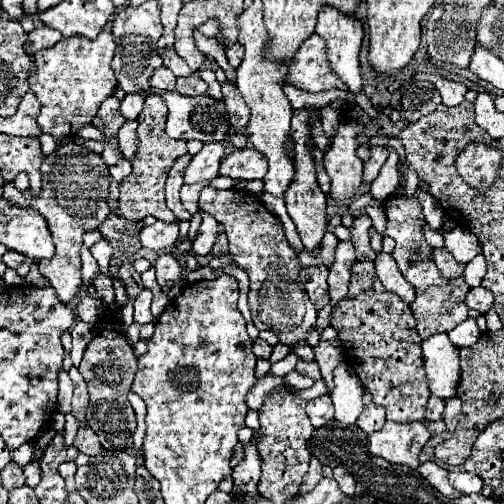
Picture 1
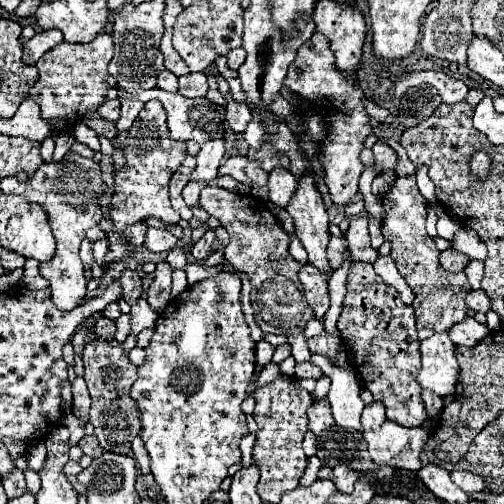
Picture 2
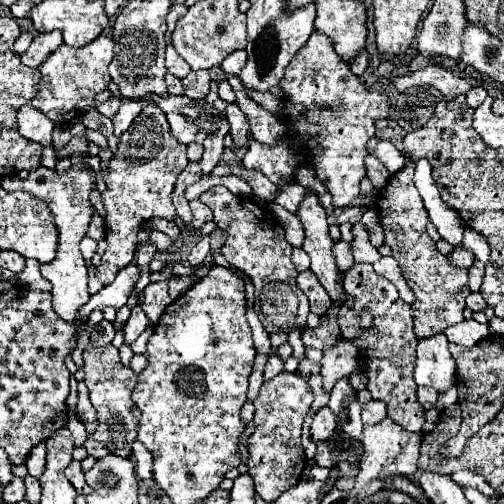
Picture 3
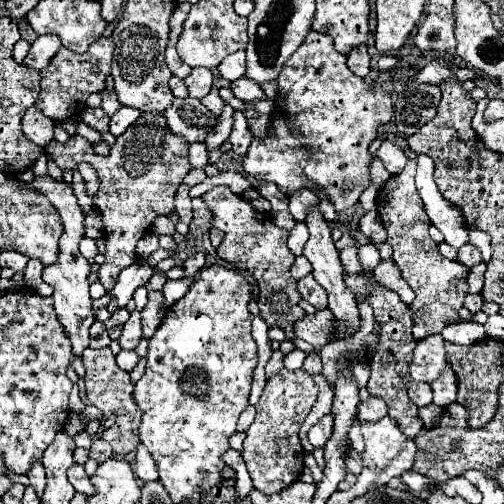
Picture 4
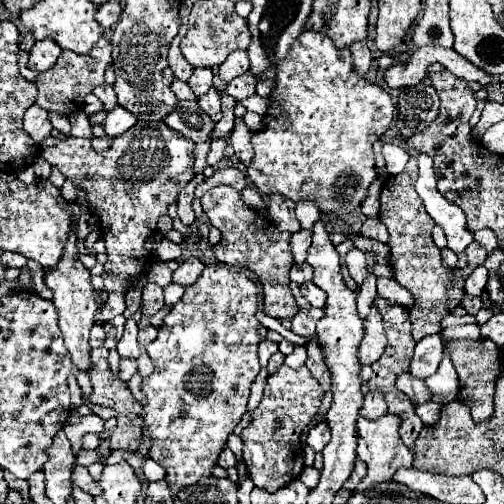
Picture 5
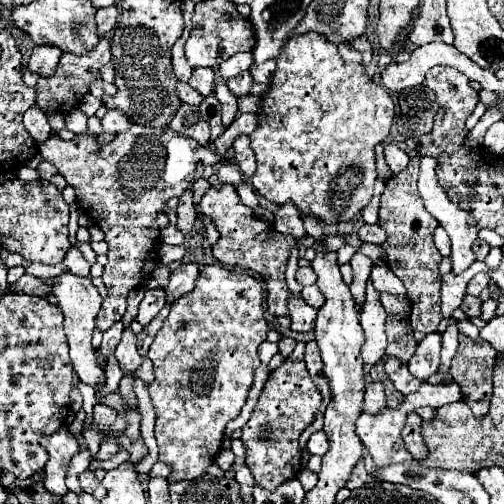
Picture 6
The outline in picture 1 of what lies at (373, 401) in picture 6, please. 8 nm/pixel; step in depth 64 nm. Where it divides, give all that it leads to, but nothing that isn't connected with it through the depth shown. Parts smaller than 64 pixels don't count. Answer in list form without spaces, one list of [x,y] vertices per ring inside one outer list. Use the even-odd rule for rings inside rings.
[[[368,404],[368,406],[362,410],[360,418],[358,418],[358,426],[360,426],[366,434],[380,430],[380,428],[384,426],[384,422],[386,422],[386,418],[384,418],[384,408],[380,408],[378,404]]]

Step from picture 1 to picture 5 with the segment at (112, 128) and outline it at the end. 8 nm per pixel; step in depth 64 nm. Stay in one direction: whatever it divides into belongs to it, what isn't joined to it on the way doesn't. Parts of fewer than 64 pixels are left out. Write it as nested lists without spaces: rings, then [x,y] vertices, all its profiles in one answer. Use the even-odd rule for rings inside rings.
[[[102,84],[100,88],[94,88],[92,92],[102,100],[104,110],[112,110],[112,108],[116,108],[116,92],[114,92],[114,86]]]

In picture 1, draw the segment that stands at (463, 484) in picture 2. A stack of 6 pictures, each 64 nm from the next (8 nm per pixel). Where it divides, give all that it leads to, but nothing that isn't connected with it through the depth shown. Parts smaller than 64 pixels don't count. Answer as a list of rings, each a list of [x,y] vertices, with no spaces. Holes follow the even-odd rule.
[[[450,472],[450,482],[452,482],[452,486],[456,488],[456,490],[460,490],[462,494],[472,494],[472,492],[480,492],[482,490],[482,486],[484,486],[484,482],[482,482],[482,478],[480,476],[476,476],[476,474],[468,474],[468,472]]]

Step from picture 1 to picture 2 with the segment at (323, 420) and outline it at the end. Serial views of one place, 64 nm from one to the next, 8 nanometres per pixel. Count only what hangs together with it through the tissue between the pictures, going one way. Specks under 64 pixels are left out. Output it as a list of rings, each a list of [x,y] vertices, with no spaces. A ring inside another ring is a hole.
[[[322,398],[320,402],[308,408],[308,428],[314,436],[322,434],[324,430],[330,430],[332,426],[334,426],[334,418],[332,418],[332,410],[326,398]]]

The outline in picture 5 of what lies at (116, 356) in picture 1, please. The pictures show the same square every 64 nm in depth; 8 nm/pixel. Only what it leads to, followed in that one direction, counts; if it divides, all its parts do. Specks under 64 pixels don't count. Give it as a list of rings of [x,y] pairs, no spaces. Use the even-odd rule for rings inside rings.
[[[96,348],[92,350],[92,362],[94,362],[94,368],[92,368],[92,376],[90,376],[90,382],[92,382],[92,402],[94,404],[100,404],[100,406],[108,406],[108,408],[114,408],[118,412],[118,424],[116,428],[112,430],[112,436],[110,436],[110,448],[112,450],[128,450],[128,452],[136,452],[140,448],[140,440],[142,440],[142,424],[144,424],[144,412],[142,412],[142,406],[134,400],[132,392],[128,390],[128,386],[124,382],[120,382],[118,378],[112,378],[112,372],[108,368],[108,350],[106,348]]]

